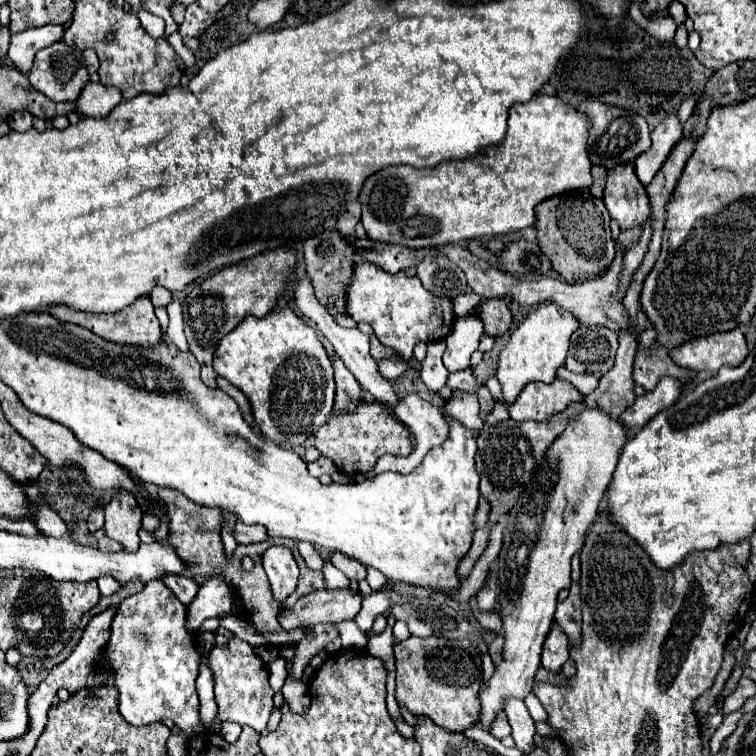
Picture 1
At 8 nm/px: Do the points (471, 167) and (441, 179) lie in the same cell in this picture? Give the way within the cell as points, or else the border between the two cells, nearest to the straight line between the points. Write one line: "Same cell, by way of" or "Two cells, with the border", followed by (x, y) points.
Same cell, by way of (445, 166)

